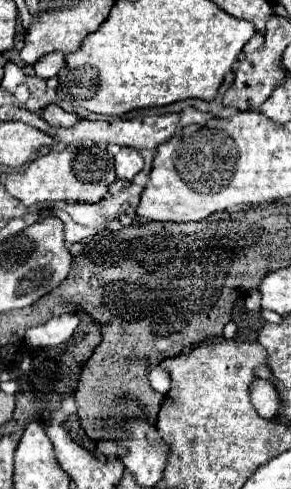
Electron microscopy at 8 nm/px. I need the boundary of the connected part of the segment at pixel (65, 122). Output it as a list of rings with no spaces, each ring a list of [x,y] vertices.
[[[50,104],[48,108],[42,110],[42,118],[44,118],[50,126],[64,126],[64,128],[74,126],[74,124],[80,120],[80,116],[70,114],[70,112],[64,112],[60,106],[54,106],[54,104]]]

